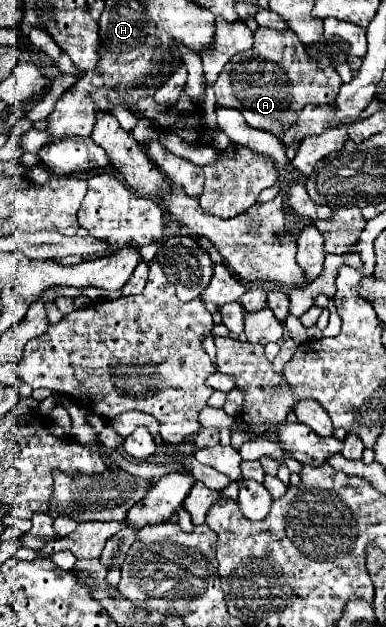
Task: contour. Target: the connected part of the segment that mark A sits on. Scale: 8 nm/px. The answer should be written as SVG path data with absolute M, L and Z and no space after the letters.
M258 27L254 31L252 49L238 53L222 69L212 89L220 107L238 109L254 129L282 135L296 123L304 105L332 103L340 85L342 81L336 69L316 69L316 63L306 55L304 45L292 35L292 31Z

